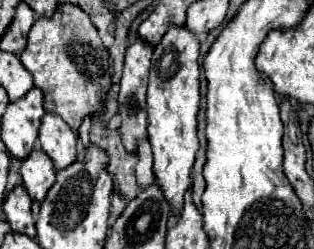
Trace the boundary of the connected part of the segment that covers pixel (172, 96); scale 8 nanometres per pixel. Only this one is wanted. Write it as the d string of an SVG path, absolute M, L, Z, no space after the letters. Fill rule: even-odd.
M172 25L160 45L156 45L150 67L148 85L148 141L154 153L154 177L164 189L164 199L170 203L172 215L180 213L184 193L190 189L190 169L198 151L196 113L200 107L200 45L186 29Z

